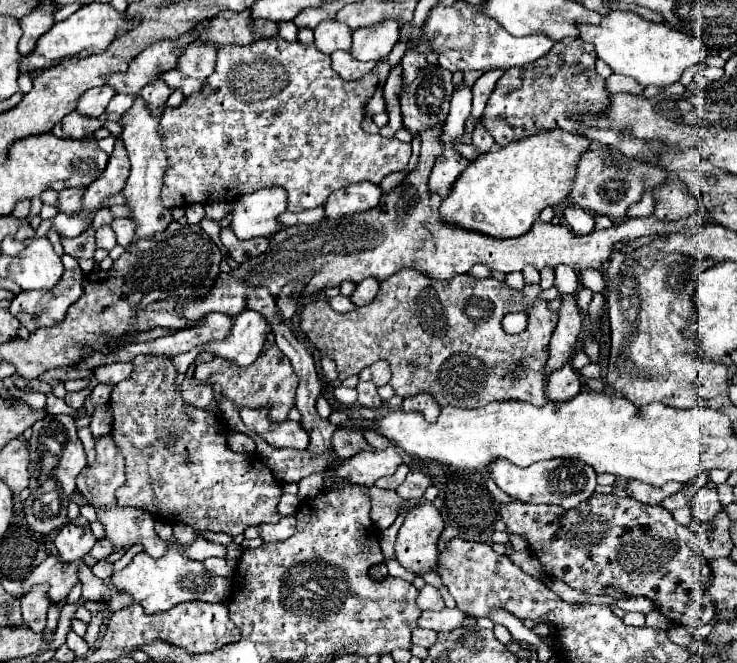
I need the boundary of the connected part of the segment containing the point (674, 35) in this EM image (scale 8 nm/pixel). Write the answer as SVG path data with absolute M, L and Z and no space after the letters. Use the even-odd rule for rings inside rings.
M610 12L602 18L600 26L580 24L580 38L592 42L600 60L604 60L614 74L632 76L640 86L666 88L680 80L682 72L706 62L708 48L694 36L682 34L664 24L652 24L642 20L634 12Z

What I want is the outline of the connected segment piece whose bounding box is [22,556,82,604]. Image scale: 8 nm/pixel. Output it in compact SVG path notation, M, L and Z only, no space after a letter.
M48 556L24 582L22 582L22 590L24 594L28 590L32 590L32 586L38 584L48 584L48 598L50 602L58 604L64 602L66 596L70 594L70 590L74 588L74 584L78 582L78 564L82 560L76 560L72 564L64 564L60 562L56 556Z

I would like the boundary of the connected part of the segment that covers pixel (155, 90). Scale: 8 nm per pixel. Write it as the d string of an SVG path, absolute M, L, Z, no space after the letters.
M154 82L152 86L144 86L144 90L140 92L140 96L148 102L148 108L152 114L162 114L164 112L164 104L168 100L168 96L172 94L172 90L162 82Z

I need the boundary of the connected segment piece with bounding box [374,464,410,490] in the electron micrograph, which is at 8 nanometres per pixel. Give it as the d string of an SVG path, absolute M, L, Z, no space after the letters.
M402 464L402 466L396 470L396 474L392 474L392 476L384 476L384 478L376 480L374 486L382 488L382 490L396 490L396 488L404 482L404 478L406 478L408 472L410 472L410 468L408 468L406 464Z

